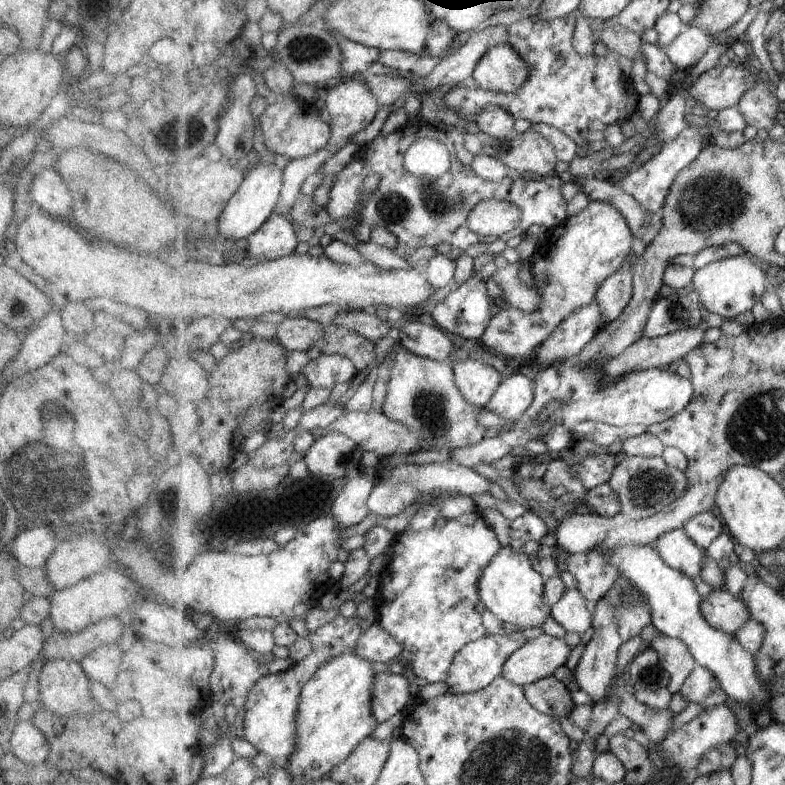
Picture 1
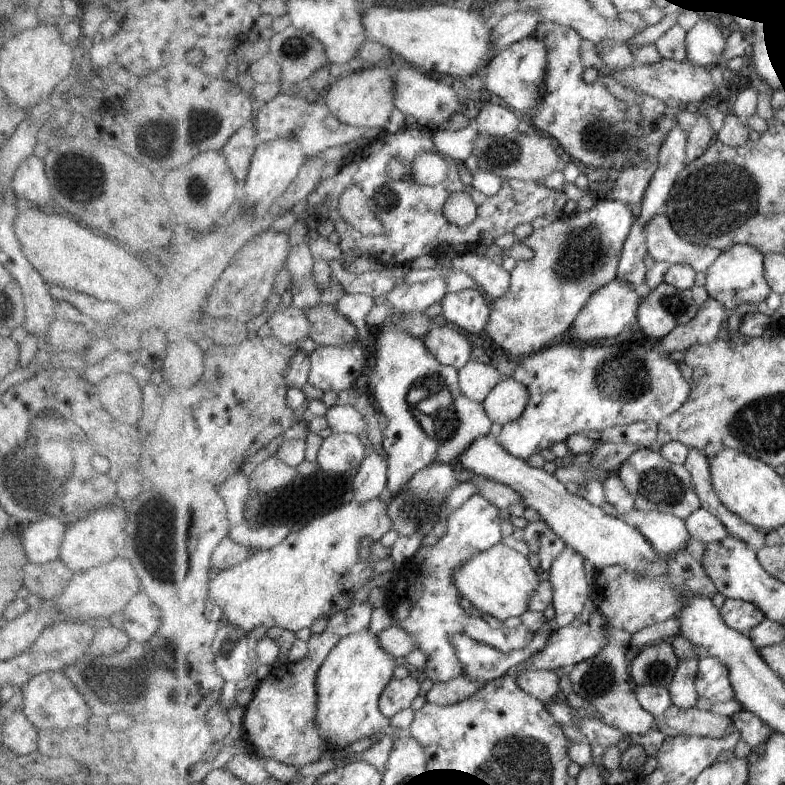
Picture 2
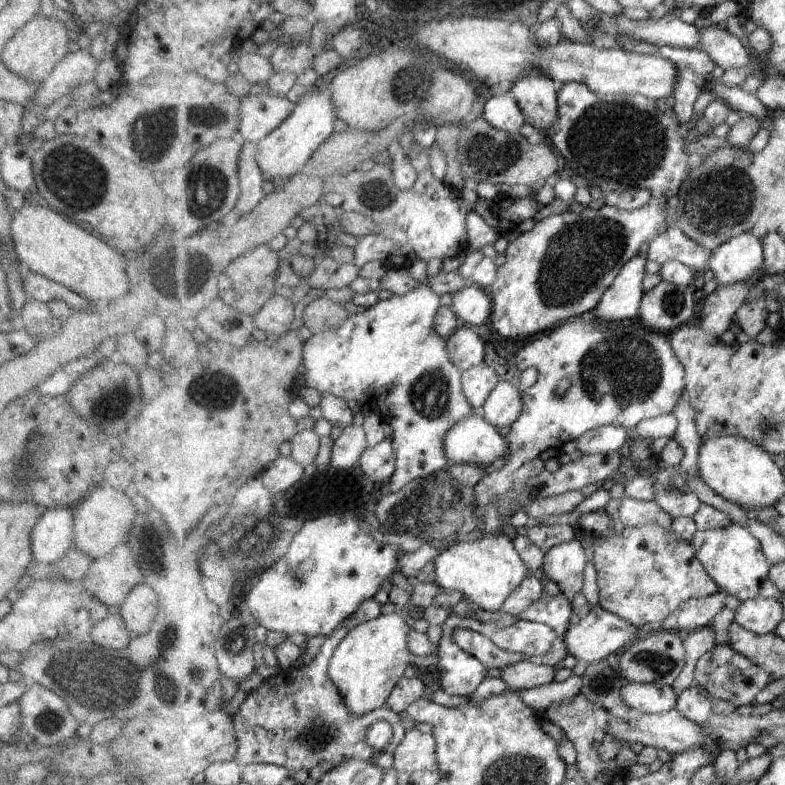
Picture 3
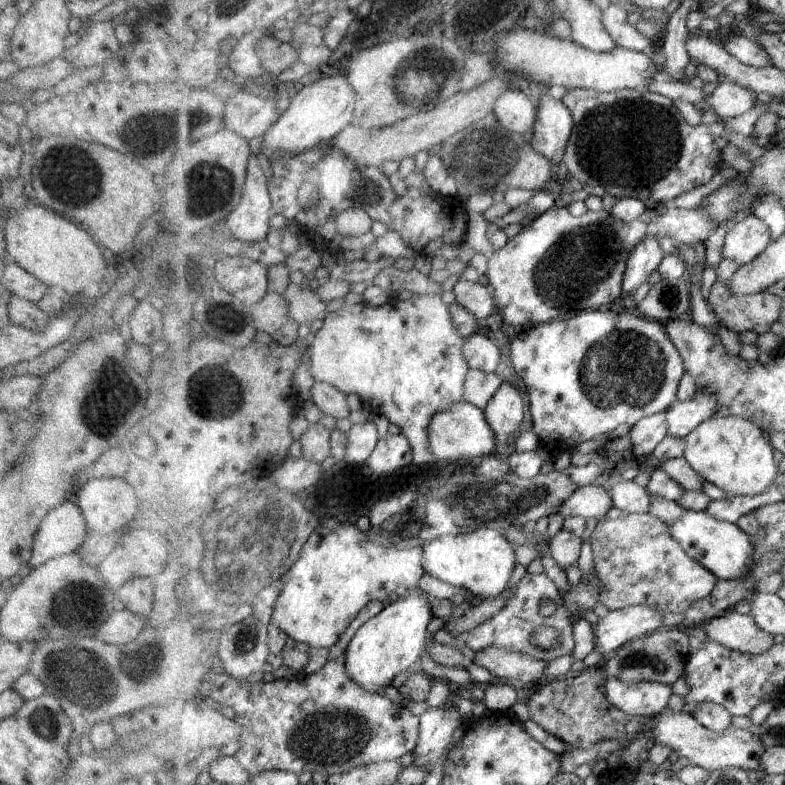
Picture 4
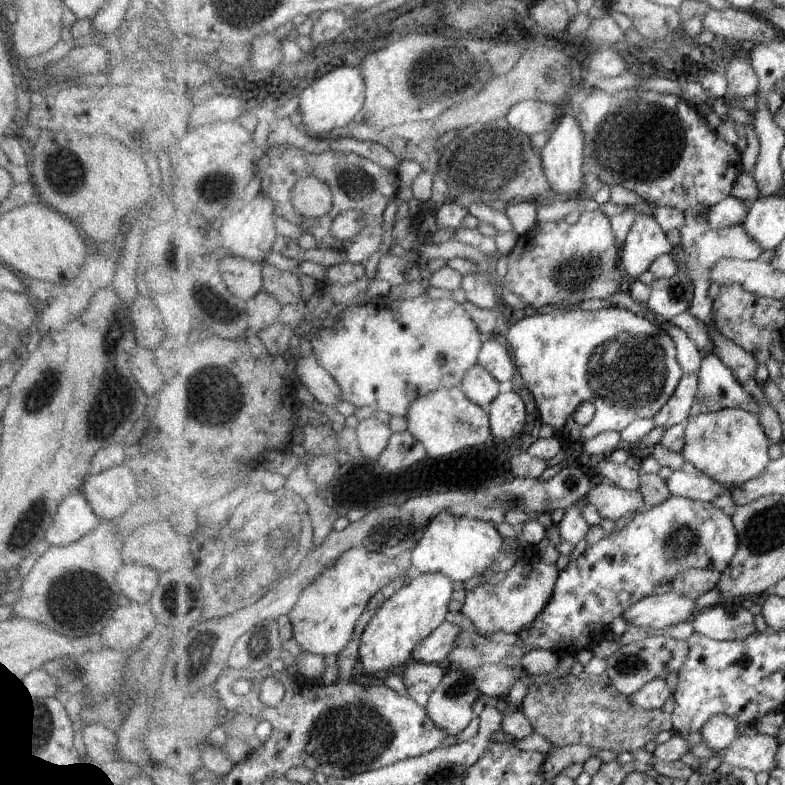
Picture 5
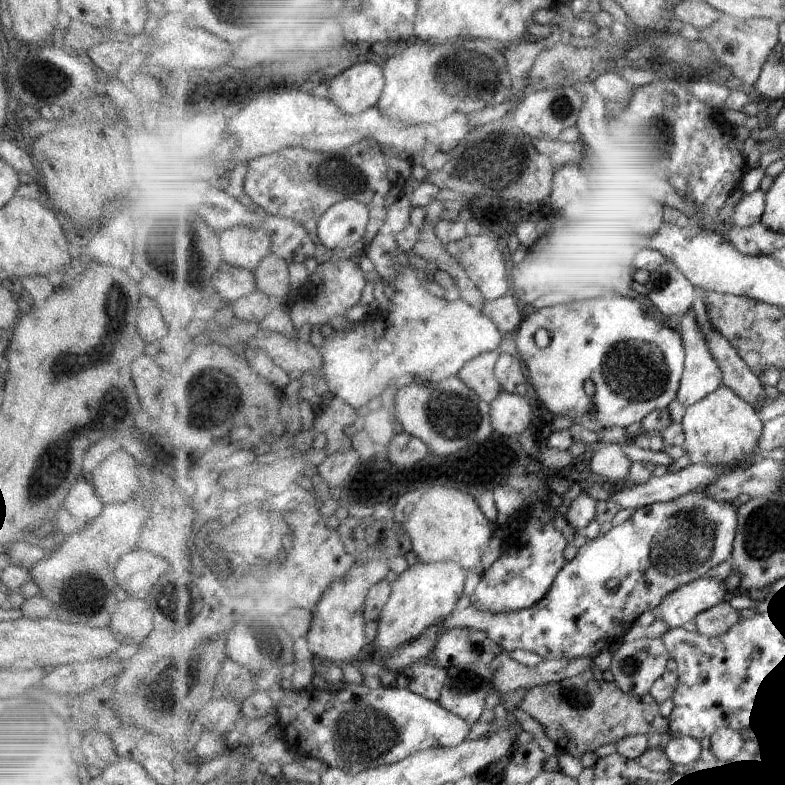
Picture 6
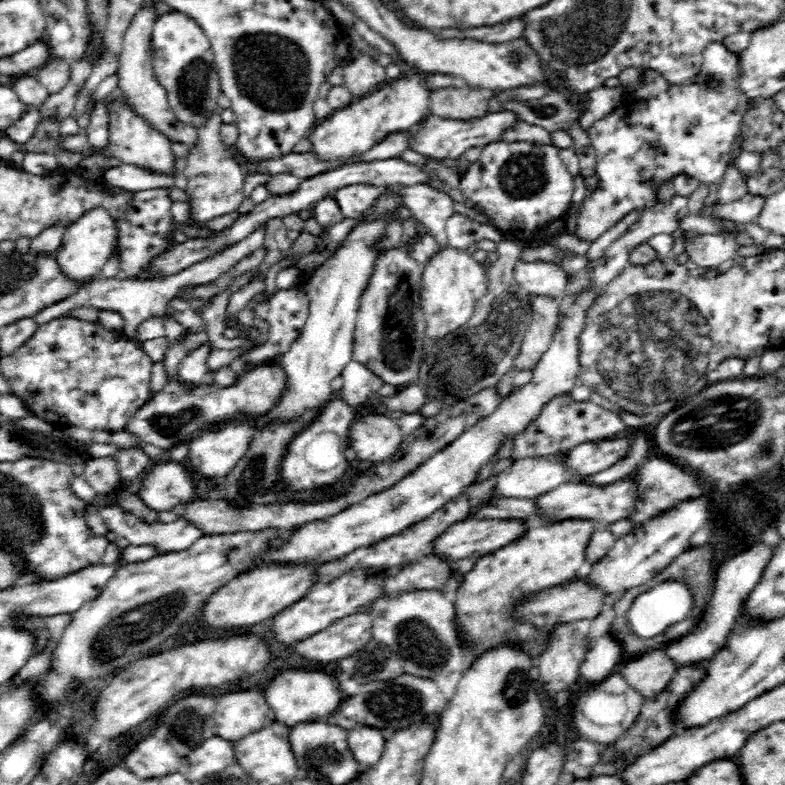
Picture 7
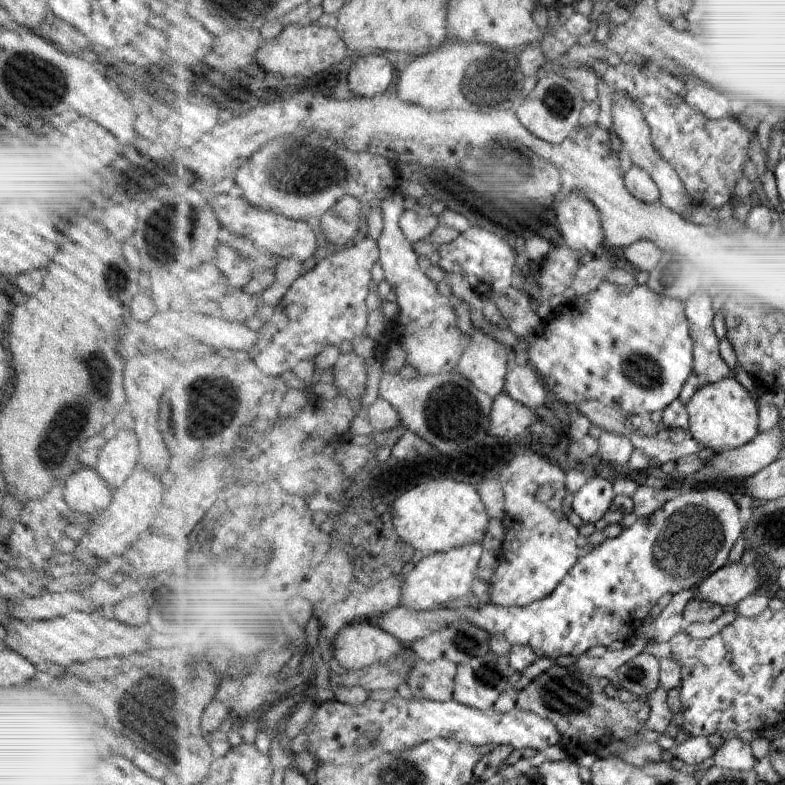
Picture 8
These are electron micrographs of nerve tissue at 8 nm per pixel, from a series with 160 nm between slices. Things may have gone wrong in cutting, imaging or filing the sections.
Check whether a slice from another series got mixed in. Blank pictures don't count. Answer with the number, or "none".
7

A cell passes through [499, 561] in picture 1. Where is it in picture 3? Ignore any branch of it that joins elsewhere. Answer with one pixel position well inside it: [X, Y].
[487, 571]

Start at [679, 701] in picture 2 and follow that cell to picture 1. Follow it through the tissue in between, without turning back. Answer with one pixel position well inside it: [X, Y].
[675, 655]

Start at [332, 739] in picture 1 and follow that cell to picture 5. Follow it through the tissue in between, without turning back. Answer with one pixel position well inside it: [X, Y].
[420, 607]

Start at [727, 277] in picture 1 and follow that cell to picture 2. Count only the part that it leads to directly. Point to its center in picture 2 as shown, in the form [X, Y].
[739, 277]

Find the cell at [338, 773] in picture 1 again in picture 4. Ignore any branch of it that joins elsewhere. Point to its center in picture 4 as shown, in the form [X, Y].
[365, 778]

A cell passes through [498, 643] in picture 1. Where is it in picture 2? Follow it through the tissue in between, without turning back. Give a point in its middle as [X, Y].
[483, 663]

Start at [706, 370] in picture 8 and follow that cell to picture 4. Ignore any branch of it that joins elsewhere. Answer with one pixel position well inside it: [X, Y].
[652, 431]

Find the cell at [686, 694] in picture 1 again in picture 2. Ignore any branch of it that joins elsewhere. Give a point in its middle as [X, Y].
[713, 682]

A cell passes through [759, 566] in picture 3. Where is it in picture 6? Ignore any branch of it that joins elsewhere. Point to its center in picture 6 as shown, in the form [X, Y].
[664, 546]

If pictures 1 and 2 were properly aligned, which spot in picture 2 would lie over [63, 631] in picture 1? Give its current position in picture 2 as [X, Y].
[63, 631]

